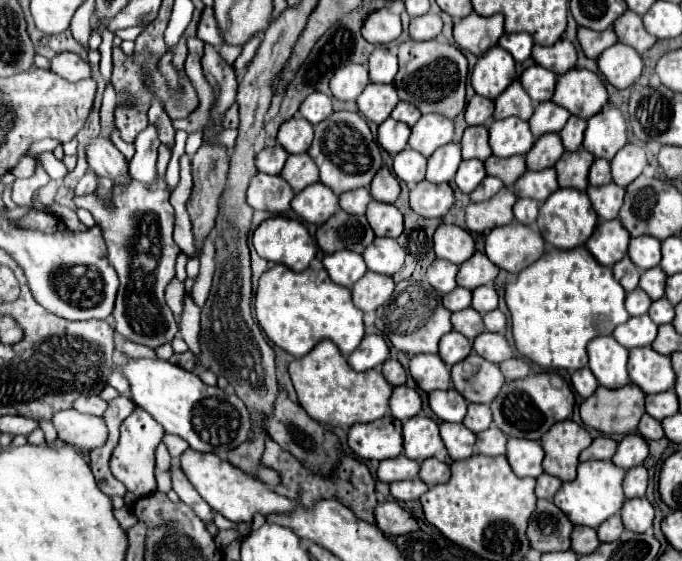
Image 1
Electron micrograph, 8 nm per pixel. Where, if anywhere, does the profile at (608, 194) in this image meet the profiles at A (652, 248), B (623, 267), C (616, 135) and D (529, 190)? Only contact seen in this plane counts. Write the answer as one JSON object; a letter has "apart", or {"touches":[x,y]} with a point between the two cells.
{"A":"apart","B":"apart","C":"apart","D":"apart"}

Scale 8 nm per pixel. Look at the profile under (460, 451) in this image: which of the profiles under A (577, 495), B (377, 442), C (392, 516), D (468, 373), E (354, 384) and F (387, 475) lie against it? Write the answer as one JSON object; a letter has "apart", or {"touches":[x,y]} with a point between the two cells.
{"A":"apart","B":"apart","C":"apart","D":"apart","E":"apart","F":"apart"}

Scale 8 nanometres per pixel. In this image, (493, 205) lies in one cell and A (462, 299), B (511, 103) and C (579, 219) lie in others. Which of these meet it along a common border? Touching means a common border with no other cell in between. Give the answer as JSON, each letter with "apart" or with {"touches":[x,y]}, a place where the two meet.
{"A":"apart","B":"apart","C":"apart"}

